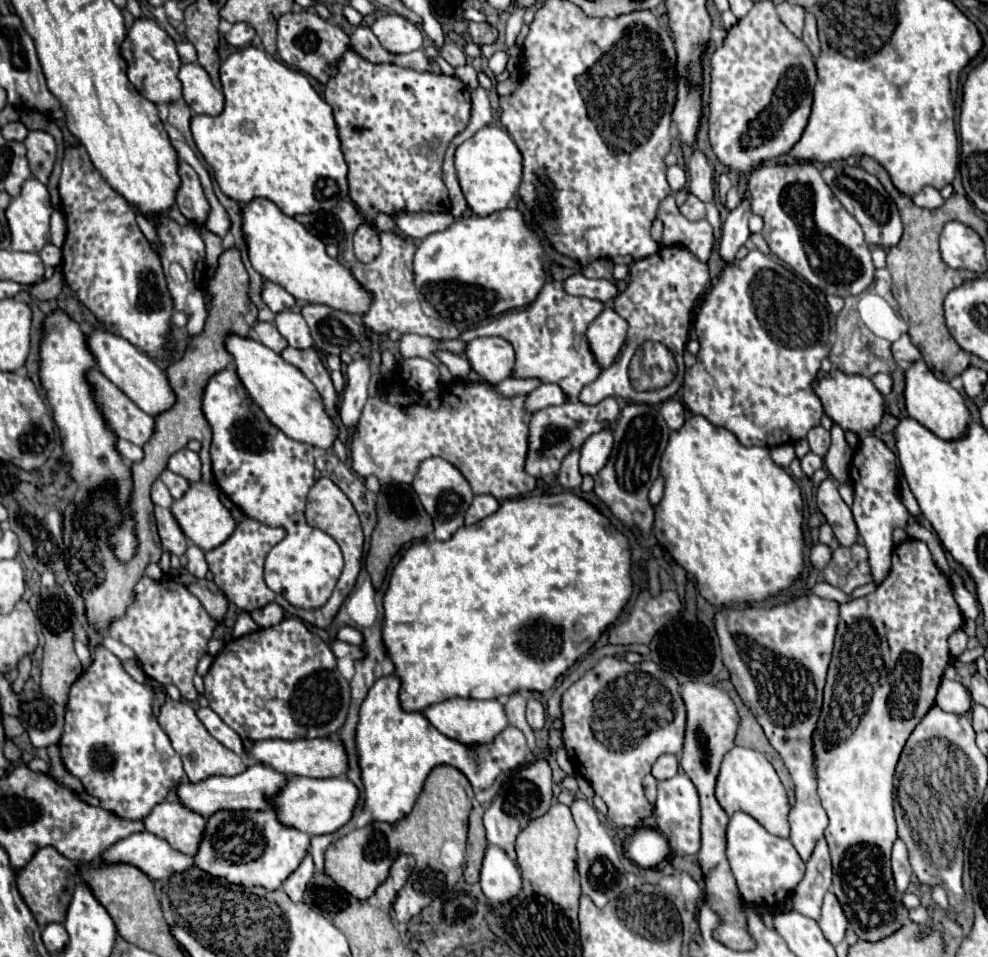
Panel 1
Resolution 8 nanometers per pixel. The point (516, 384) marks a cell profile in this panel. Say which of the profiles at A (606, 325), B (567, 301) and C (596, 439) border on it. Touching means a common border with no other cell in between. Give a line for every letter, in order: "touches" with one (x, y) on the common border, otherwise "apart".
A: apart
B: touches (529, 377)
C: apart

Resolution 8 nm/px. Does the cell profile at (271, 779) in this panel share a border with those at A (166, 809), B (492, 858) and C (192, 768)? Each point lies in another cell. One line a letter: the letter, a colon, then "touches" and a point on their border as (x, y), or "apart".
A: touches (191, 810)
B: apart
C: touches (219, 775)

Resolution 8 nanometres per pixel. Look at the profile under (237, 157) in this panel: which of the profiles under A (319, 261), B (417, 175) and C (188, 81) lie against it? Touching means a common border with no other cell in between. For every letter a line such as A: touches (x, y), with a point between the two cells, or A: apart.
A: touches (273, 203)
B: touches (339, 141)
C: touches (218, 113)

